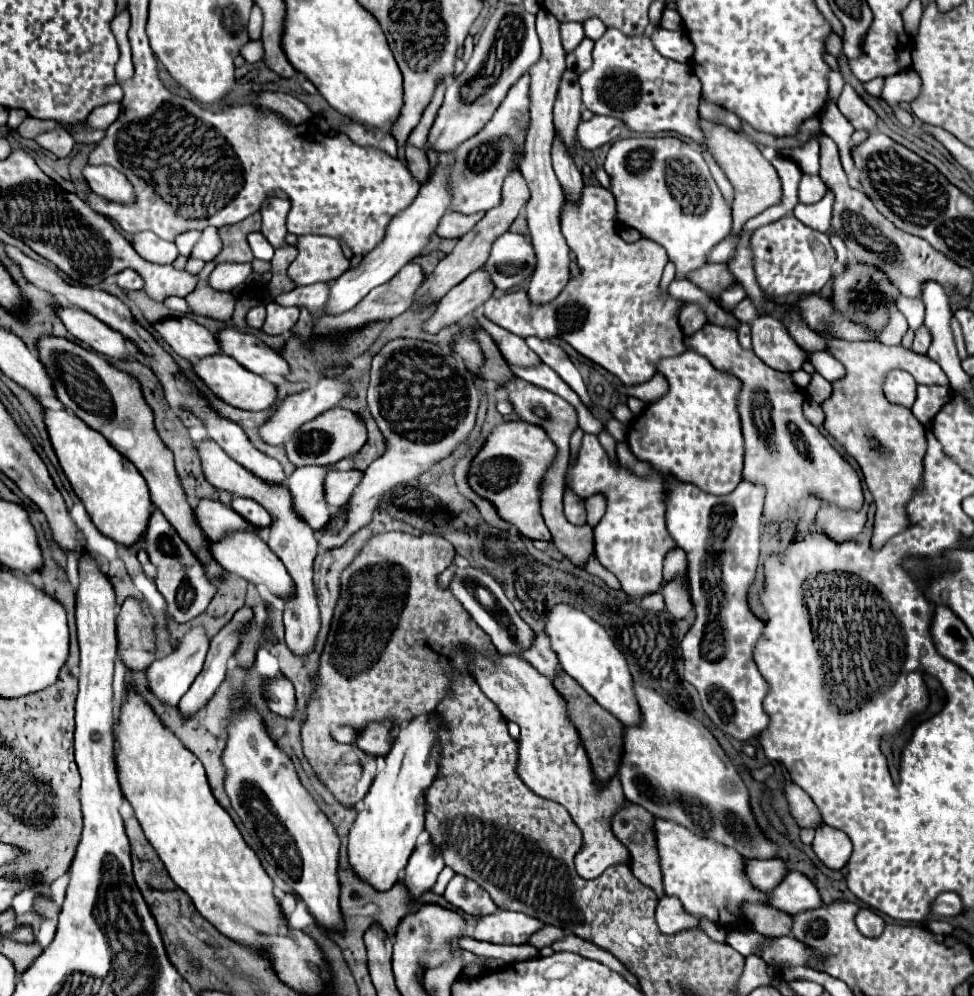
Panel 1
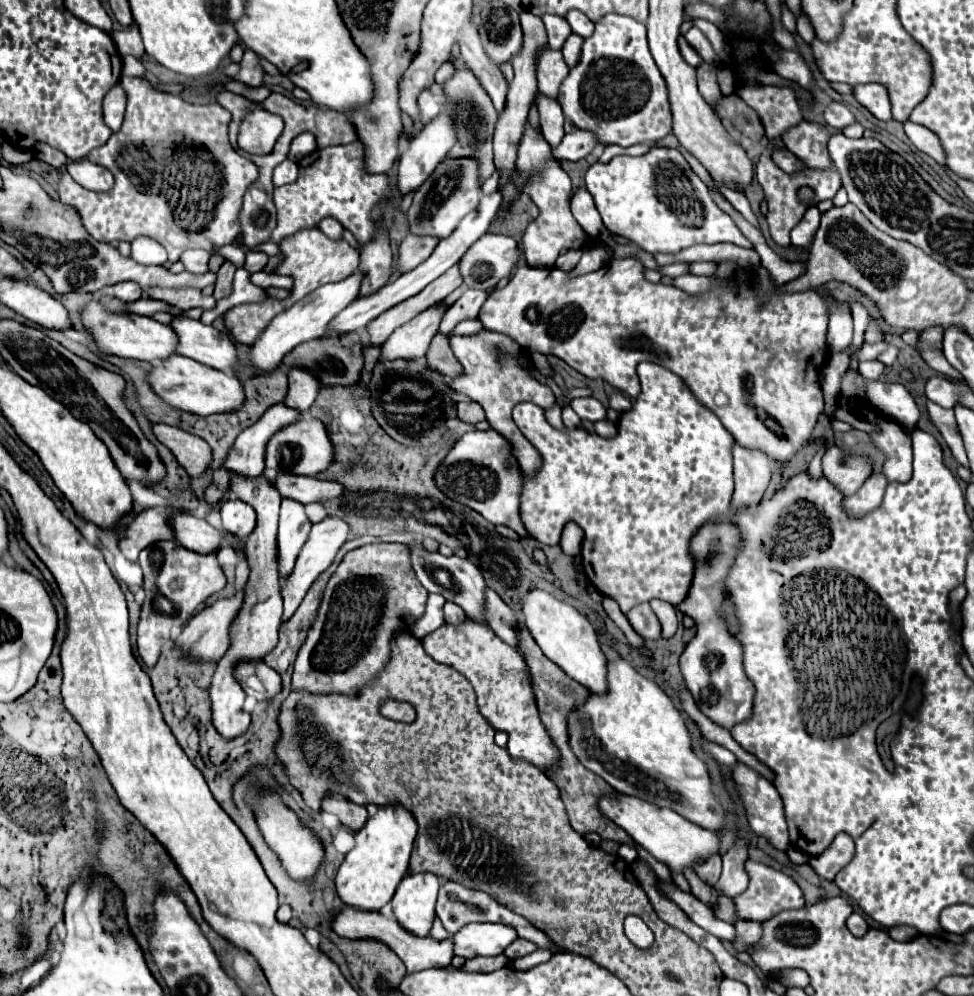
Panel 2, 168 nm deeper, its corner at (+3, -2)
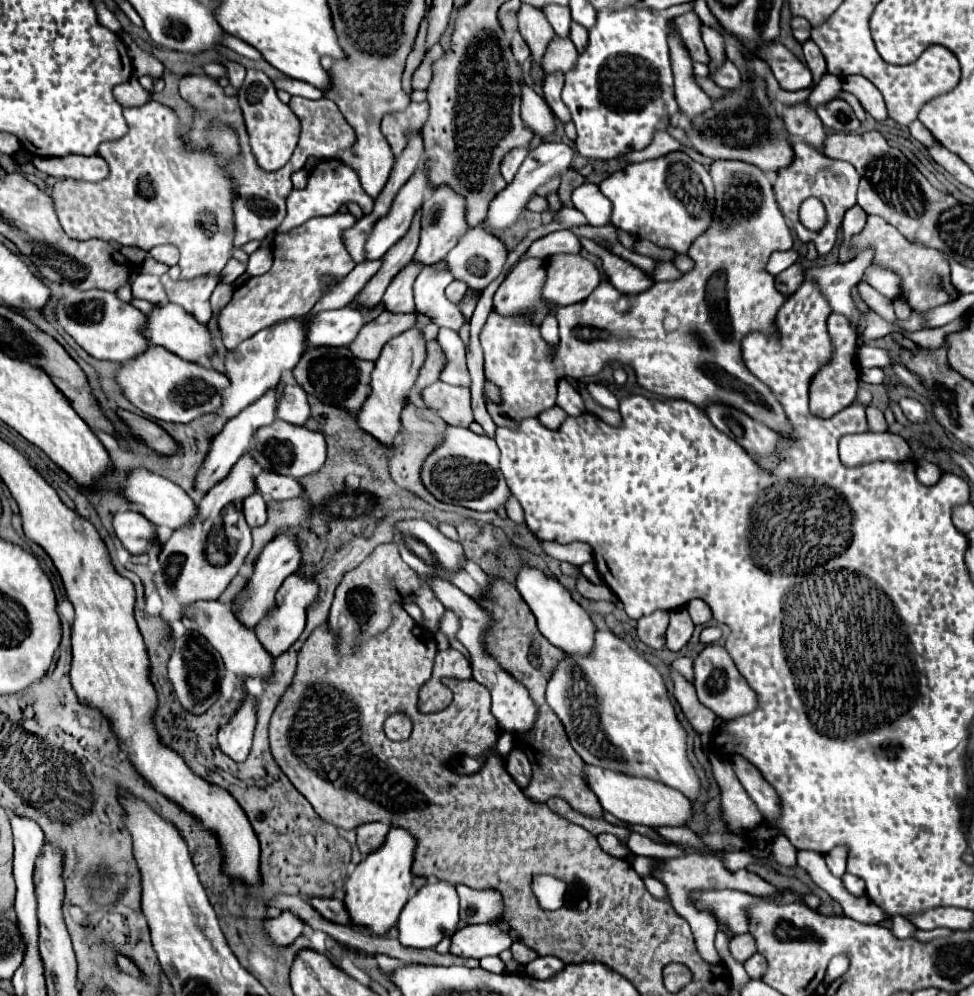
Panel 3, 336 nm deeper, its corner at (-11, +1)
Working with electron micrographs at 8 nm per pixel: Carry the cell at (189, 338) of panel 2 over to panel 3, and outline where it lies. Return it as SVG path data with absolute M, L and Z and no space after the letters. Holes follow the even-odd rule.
M168 303L164 307L154 305L154 309L150 313L146 313L146 325L142 329L142 335L150 345L160 345L160 347L168 349L170 353L174 353L186 361L196 361L200 357L212 355L208 327L194 321L192 315L188 315L182 307L178 307L174 303Z

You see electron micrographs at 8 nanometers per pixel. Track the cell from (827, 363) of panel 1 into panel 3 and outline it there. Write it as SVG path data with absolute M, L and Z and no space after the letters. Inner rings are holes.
M910 397L902 399L902 401L900 401L900 409L904 411L906 419L912 421L912 423L922 423L922 421L926 419L926 409L924 409L924 405L918 403L916 399L910 399Z

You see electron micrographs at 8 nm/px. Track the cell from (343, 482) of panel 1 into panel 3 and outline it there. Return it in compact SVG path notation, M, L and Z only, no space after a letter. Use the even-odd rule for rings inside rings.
M258 471L254 475L254 483L256 489L268 499L292 499L292 497L300 497L302 495L302 487L298 483L298 479L294 477L284 477L284 475L276 475L272 471Z

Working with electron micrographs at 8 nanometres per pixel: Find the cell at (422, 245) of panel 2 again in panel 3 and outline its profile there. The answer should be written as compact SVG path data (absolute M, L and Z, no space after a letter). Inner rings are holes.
M410 263L386 289L384 299L382 299L382 307L390 313L410 313L416 311L414 307L414 297L412 297L412 283L418 275L418 265Z

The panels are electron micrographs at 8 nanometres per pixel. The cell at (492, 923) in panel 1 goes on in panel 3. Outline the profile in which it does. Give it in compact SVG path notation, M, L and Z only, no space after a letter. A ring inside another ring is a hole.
M490 923L468 925L458 929L458 933L452 937L450 953L482 959L488 955L500 955L502 951L510 949L512 943L514 943L512 935L496 925L494 927Z

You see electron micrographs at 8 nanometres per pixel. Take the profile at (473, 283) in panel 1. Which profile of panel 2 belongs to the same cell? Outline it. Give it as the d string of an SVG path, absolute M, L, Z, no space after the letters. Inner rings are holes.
M438 302L428 310L420 312L408 324L394 330L394 334L382 344L380 360L422 358L428 352L428 342L432 342L434 334L438 334L446 310L448 306L444 302Z

